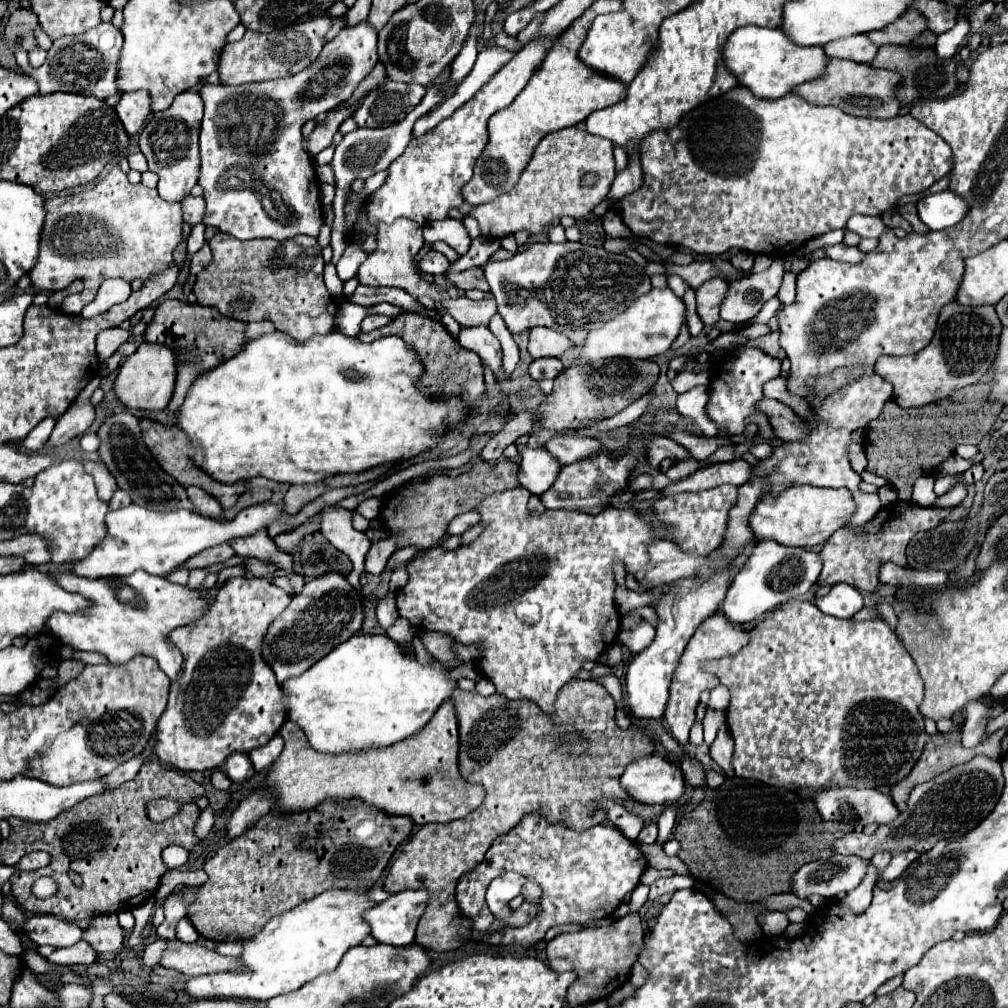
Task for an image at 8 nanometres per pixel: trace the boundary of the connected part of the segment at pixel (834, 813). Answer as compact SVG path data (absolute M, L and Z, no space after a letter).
M829 788L815 796L817 810L825 820L843 824L889 824L899 816L891 796L879 790L857 788Z

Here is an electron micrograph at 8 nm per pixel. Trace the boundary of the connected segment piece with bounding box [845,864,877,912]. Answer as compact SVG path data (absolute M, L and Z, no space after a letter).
M869 864L869 866L867 866L867 874L865 874L865 878L861 880L861 884L859 884L855 890L851 890L851 892L847 894L847 898L845 898L847 906L849 906L853 912L863 912L863 910L871 904L871 890L873 890L875 882L877 882L877 868L875 868L873 864Z

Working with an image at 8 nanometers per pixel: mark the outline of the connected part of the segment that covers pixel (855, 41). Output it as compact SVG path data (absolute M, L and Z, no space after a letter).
M865 34L863 36L851 36L847 40L835 40L825 46L825 54L829 58L847 58L855 62L871 62L877 54L879 46L873 44Z

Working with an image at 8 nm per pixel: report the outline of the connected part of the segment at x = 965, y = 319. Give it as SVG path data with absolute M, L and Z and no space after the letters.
M957 302L947 304L939 314L937 334L931 344L911 356L881 356L875 364L885 380L893 384L893 400L901 408L925 406L939 402L969 384L977 384L991 368L1001 336L1001 322L993 306L961 306Z

